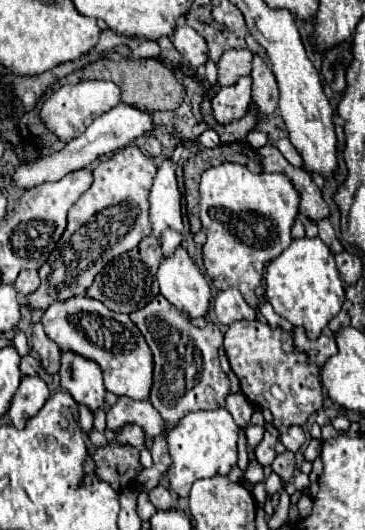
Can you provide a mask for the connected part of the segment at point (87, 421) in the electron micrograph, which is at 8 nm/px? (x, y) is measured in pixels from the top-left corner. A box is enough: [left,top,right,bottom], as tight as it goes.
[79,405,93,435]

